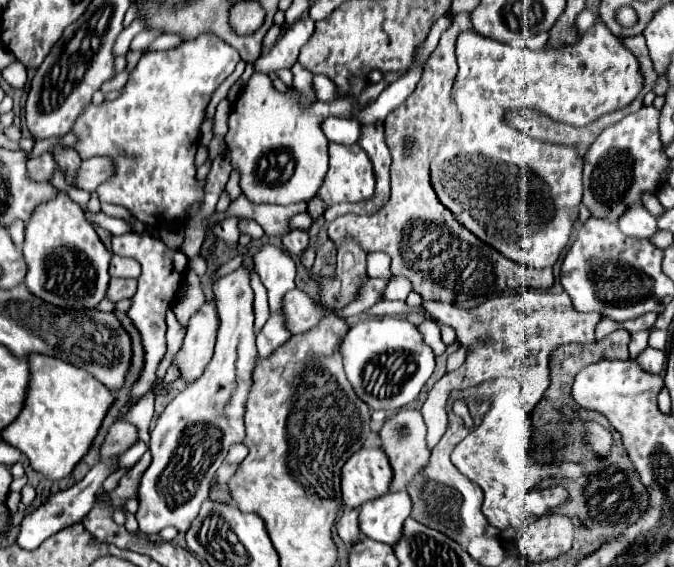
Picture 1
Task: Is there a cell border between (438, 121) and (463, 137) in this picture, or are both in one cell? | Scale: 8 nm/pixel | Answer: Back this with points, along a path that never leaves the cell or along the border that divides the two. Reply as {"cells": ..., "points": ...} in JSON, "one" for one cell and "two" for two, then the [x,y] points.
{"cells":"two","points":[[451,129],[451,123],[457,120],[456,107],[452,102],[451,95],[453,83],[458,71],[455,53],[456,44]]}

